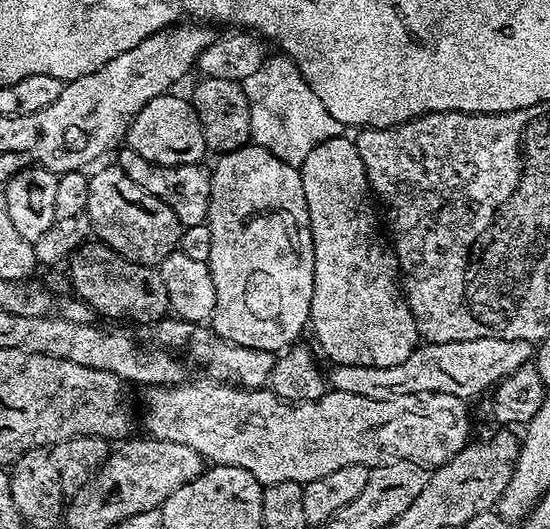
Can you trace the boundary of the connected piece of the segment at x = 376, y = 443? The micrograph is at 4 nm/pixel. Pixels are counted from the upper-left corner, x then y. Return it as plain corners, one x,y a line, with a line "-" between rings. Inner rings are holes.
191,383
175,385
158,385
147,390
148,398
144,401
144,425
149,434
157,441
169,441
170,443
186,443
186,447
194,447
201,457
207,459
212,465
229,465
230,467
242,467
258,479
258,483
265,487
274,483
286,483
296,481
305,486
310,481
317,480
316,469
324,469
325,474
347,470
347,465
368,465
375,466
385,459
395,459
398,461
413,461
416,465
425,467
437,467
454,459
465,446
469,444
468,432
472,429
472,421
468,418
469,402
462,397
444,393
407,393
397,392
395,397
390,399
366,399
362,395
350,395
349,393
337,393
326,391
316,401
302,401
299,403
289,403
271,388
262,389
241,389
231,383
215,383
216,385
190,385

